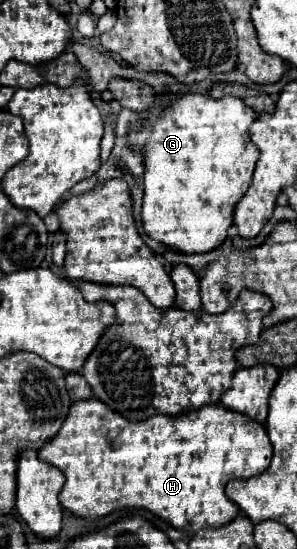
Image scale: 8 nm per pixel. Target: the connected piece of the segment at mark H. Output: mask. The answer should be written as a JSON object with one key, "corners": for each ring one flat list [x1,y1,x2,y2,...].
{"corners":[[92,397,70,407,58,437,48,441,38,451,38,457,64,473,66,483,60,493,60,505,76,517,100,519,120,509,146,509,170,523,174,529,196,533,206,527,220,527,220,523,228,523,228,519,234,519,240,513,224,493,226,483,264,473,272,459,272,443,260,423,236,411,226,411,220,405,206,405,180,417,156,415,132,423]]}

